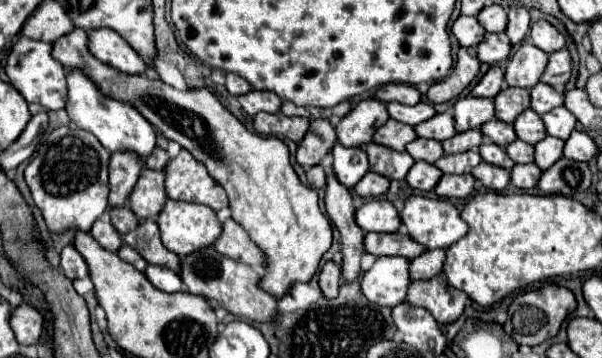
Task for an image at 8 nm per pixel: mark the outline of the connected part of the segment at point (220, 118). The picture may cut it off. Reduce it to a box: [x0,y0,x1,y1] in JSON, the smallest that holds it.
[52,28,332,298]

